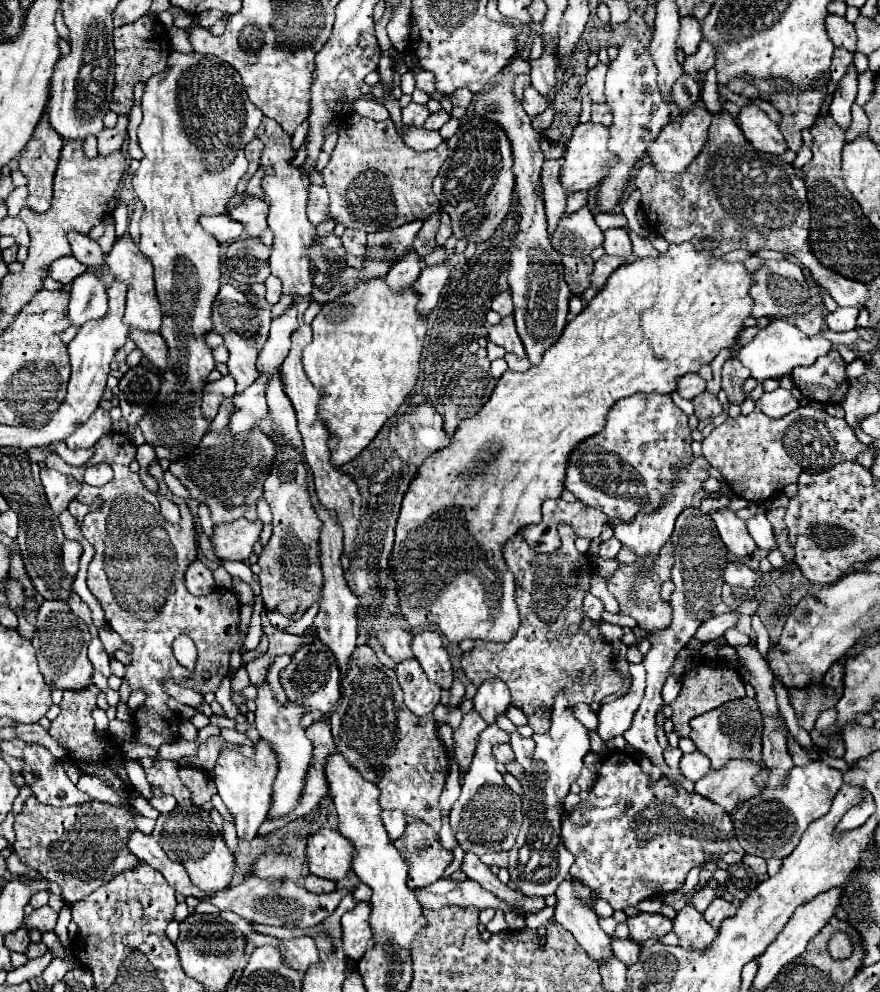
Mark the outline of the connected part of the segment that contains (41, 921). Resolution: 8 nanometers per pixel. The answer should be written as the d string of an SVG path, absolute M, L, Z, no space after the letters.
M43 906L43 908L37 908L31 916L25 918L25 922L37 930L53 930L55 924L57 924L57 912L51 908L51 906Z

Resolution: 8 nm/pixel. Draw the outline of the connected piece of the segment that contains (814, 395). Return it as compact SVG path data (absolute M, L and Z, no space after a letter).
M831 350L829 354L817 358L811 366L795 368L791 372L791 378L805 398L823 404L839 404L849 390L845 362L837 350Z

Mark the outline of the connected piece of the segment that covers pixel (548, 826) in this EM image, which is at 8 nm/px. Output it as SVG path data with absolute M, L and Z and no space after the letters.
M567 690L559 692L555 698L555 704L551 708L551 728L545 734L533 734L535 740L535 752L533 752L533 762L531 766L525 770L525 778L521 778L521 786L525 790L523 794L523 826L517 834L517 844L513 846L513 850L509 852L511 858L511 866L509 866L509 874L511 880L517 882L519 890L525 896L549 896L555 894L559 882L563 882L569 874L569 868L573 864L571 852L563 846L563 838L561 838L561 806L559 802L567 796L569 786L577 780L581 768L583 768L583 756L589 752L589 730L575 718L575 710L573 706L567 704L569 694Z

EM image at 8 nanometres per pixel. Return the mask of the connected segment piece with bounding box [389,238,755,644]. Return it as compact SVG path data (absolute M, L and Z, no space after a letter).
M703 238L701 246L703 246L703 250L697 250L693 244L671 244L667 252L659 254L659 258L639 258L635 262L619 266L609 276L609 280L601 288L601 292L589 302L589 306L585 306L585 310L579 312L565 326L565 332L561 334L559 342L555 342L555 346L551 346L543 354L541 364L531 366L527 372L507 370L499 378L499 382L497 382L491 398L487 400L487 404L475 416L471 416L471 418L467 418L459 424L455 436L451 438L451 444L447 448L431 454L419 466L417 476L411 482L411 486L409 486L409 490L405 492L405 498L403 498L401 514L399 514L397 528L395 528L393 554L391 554L391 562L389 562L391 568L393 568L395 584L397 584L401 614L407 618L407 622L411 624L411 628L415 632L425 630L425 626L435 628L435 630L439 628L439 632L445 634L445 638L449 642L457 642L457 644L465 638L471 638L471 640L481 638L481 640L491 640L491 642L511 640L515 630L519 628L519 614L517 614L517 602L515 602L515 578L503 562L501 548L523 526L541 522L541 504L543 504L545 498L559 498L561 496L561 492L563 492L563 474L565 474L565 466L567 466L567 454L571 454L571 450L577 446L577 442L581 442L583 438L589 438L591 434L597 434L605 426L607 410L617 400L621 400L625 396L631 396L631 394L637 394L637 392L659 392L659 394L663 394L667 390L667 394L671 394L677 388L677 380L681 376L685 376L687 372L697 372L703 364L709 364L723 348L729 348L729 346L735 344L739 332L743 330L743 320L751 316L751 308L755 306L753 298L749 296L749 288L753 286L753 278L751 278L753 274L741 262L727 264L723 258L715 258L711 248L715 248L717 244L711 242L711 238Z

